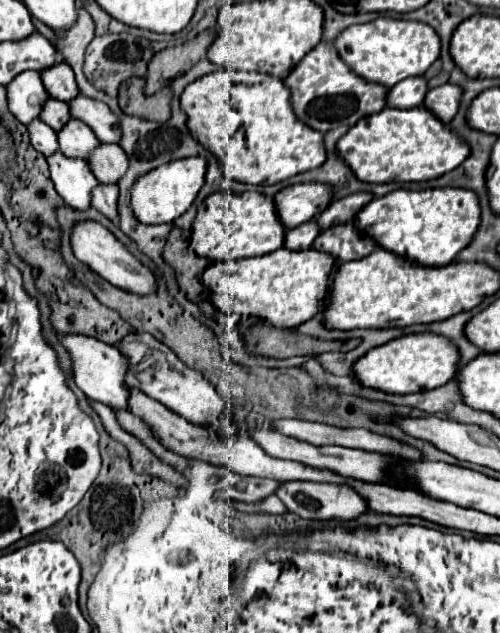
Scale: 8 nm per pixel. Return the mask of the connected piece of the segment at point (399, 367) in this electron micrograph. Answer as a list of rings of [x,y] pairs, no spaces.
[[[432,332],[406,334],[368,350],[354,362],[352,374],[356,382],[364,388],[382,390],[386,394],[412,394],[418,390],[438,388],[454,380],[454,368],[458,368],[458,358],[460,356],[454,344],[444,336],[436,336]]]

